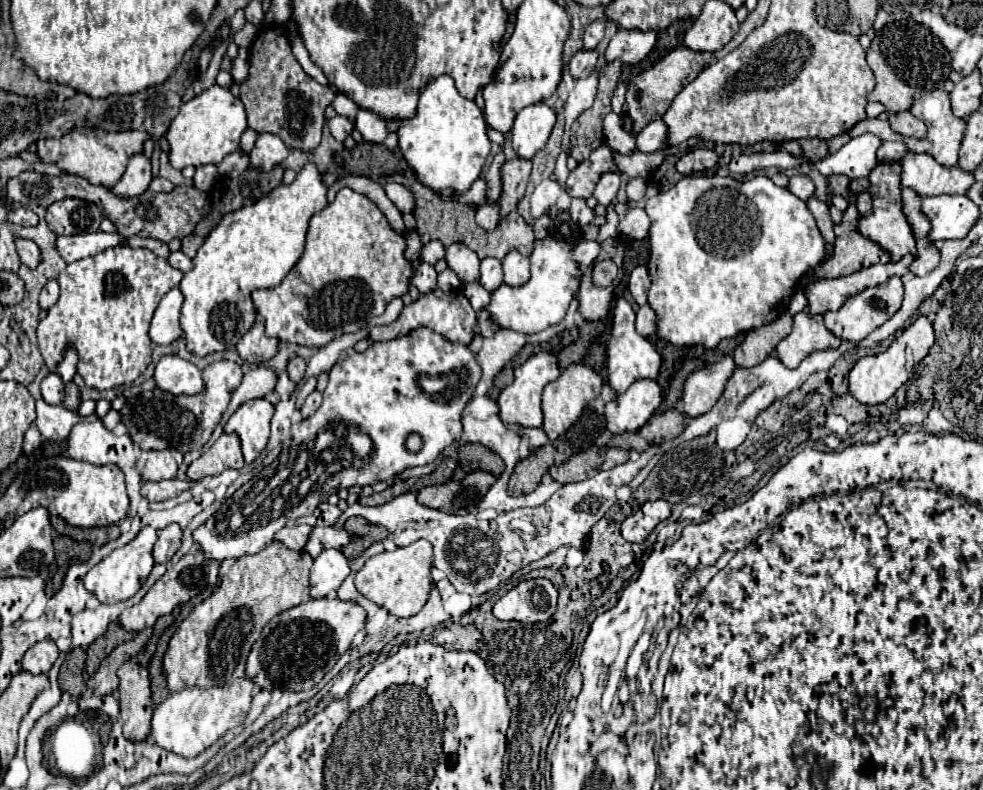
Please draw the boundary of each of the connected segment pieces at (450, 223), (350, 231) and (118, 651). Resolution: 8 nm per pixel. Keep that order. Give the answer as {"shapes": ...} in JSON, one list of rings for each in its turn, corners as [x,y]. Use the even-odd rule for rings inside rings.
{"shapes":[[[[390,175],[390,177],[384,177],[384,181],[396,181],[396,183],[402,183],[402,185],[408,185],[412,187],[414,195],[416,195],[416,207],[414,207],[414,217],[416,217],[416,223],[418,223],[418,235],[420,235],[420,241],[426,243],[430,239],[438,239],[444,243],[444,247],[452,245],[452,243],[464,243],[468,245],[472,251],[476,251],[476,255],[480,259],[486,259],[486,257],[496,257],[496,259],[504,259],[504,255],[512,249],[520,251],[524,257],[530,257],[532,249],[534,249],[534,229],[524,221],[524,217],[516,211],[510,213],[510,217],[506,221],[502,221],[494,231],[486,231],[482,229],[480,225],[476,225],[474,221],[474,207],[470,205],[462,205],[458,201],[442,201],[440,197],[436,197],[430,189],[426,189],[418,179],[414,177],[406,177],[406,175]]],[[[348,187],[340,189],[334,203],[330,203],[326,209],[310,219],[306,249],[300,261],[288,273],[288,277],[278,287],[258,289],[252,293],[254,307],[258,309],[258,315],[266,321],[266,335],[296,345],[320,347],[324,343],[330,343],[338,335],[356,333],[366,327],[374,317],[384,313],[386,305],[394,297],[402,297],[404,293],[408,293],[414,269],[412,263],[404,257],[406,237],[402,237],[404,235],[396,233],[390,223],[386,225],[386,217],[374,201]]],[[[144,629],[140,631],[134,639],[118,645],[98,667],[98,671],[88,679],[88,689],[92,689],[96,695],[108,695],[114,693],[118,689],[118,667],[122,663],[126,663],[132,655],[138,655],[138,651],[148,643],[148,639],[152,637],[152,629]]]]}

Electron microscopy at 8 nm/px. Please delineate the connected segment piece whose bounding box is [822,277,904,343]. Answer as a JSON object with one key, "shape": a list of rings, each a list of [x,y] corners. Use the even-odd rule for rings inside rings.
{"shape":[[[892,277],[888,279],[886,283],[880,283],[876,287],[870,287],[870,289],[864,289],[862,293],[850,297],[840,311],[832,313],[832,311],[826,311],[822,317],[824,317],[824,325],[828,331],[832,331],[836,337],[844,339],[844,341],[862,341],[866,339],[876,327],[880,327],[884,321],[888,321],[902,305],[902,297],[904,297],[904,287],[902,287],[902,281],[900,277]]]}

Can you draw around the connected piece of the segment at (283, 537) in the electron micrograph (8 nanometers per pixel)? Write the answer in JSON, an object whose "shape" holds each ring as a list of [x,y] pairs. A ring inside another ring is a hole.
{"shape":[[[290,523],[290,525],[286,525],[282,531],[278,531],[278,533],[274,535],[274,539],[280,541],[280,543],[284,543],[284,545],[290,547],[290,549],[298,549],[298,551],[300,551],[300,549],[304,549],[304,545],[308,543],[310,531],[312,531],[310,525]]]}

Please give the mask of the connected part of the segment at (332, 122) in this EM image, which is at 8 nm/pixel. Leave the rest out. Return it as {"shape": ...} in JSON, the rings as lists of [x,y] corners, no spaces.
{"shape":[[[340,115],[328,119],[327,124],[331,135],[341,142],[344,142],[354,129],[354,123],[348,117],[340,117]]]}

